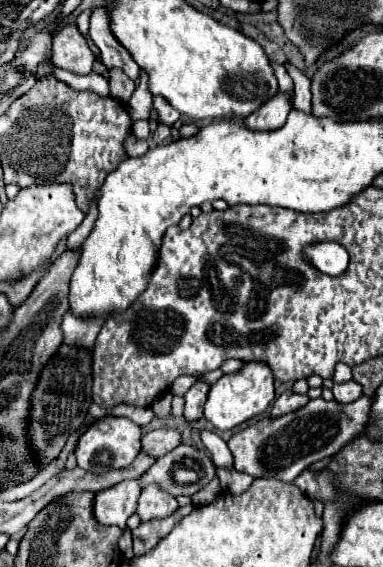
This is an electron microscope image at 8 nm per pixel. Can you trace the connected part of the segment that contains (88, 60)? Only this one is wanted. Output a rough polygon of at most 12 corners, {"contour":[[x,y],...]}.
{"contour":[[75,23],[53,33],[51,61],[77,75],[95,55]]}

